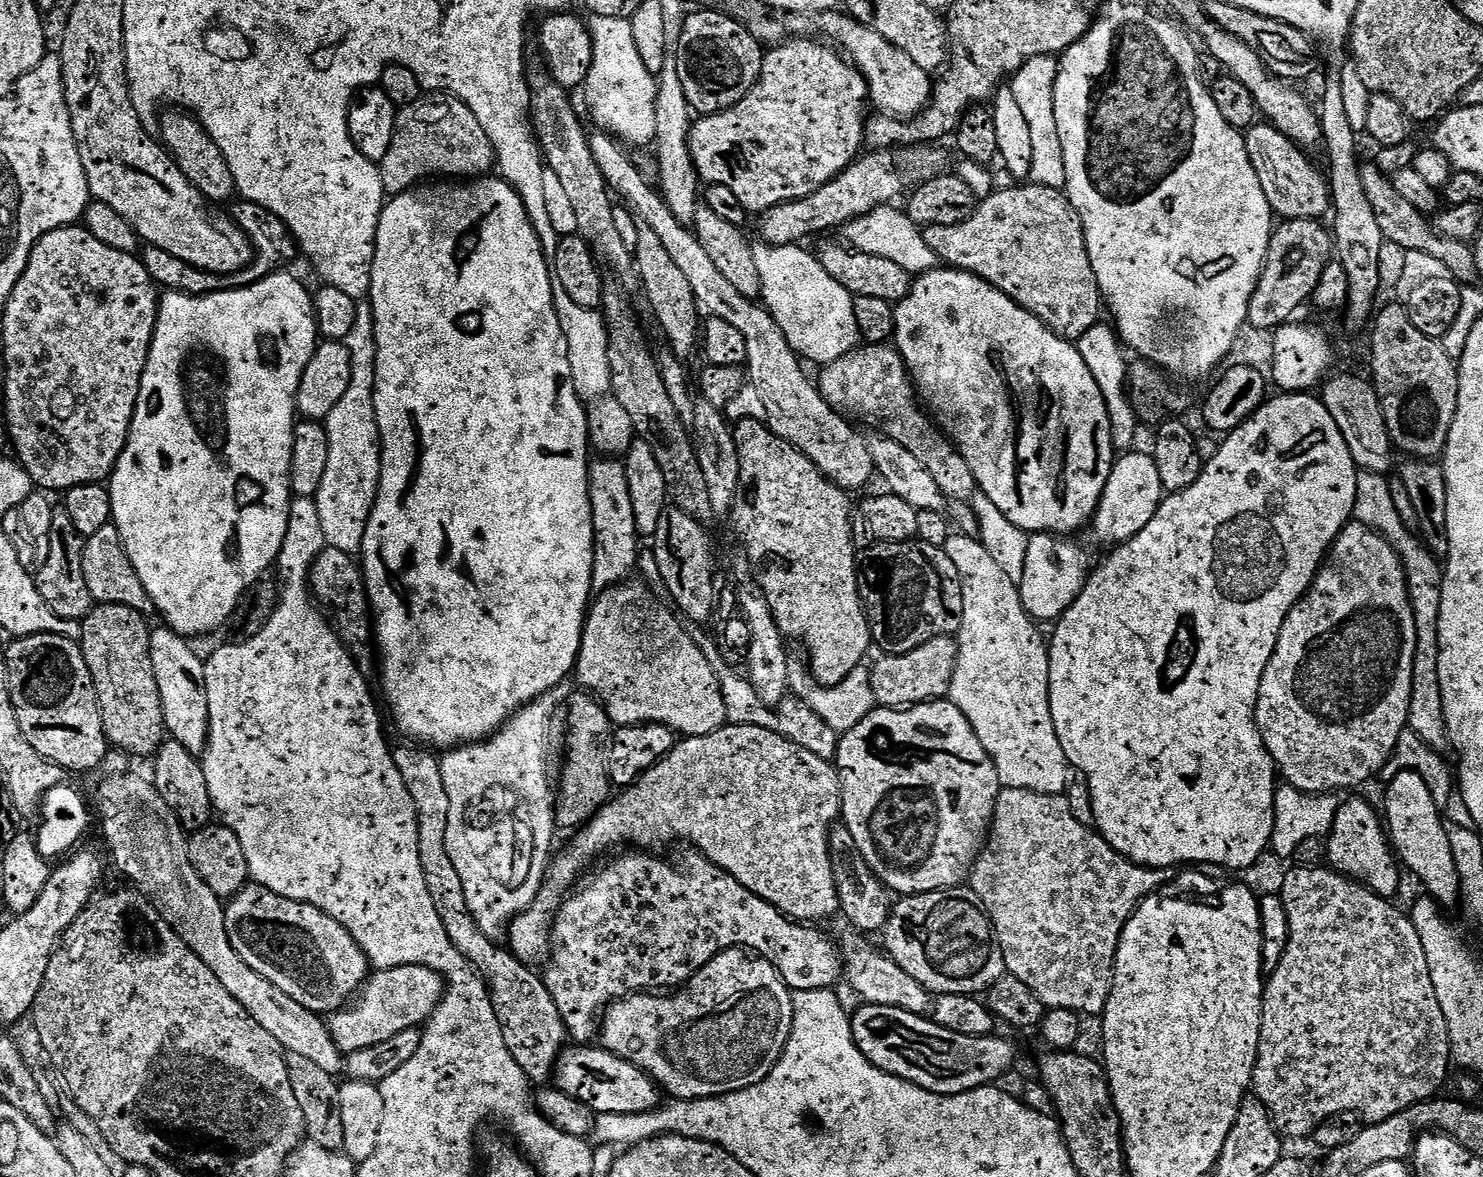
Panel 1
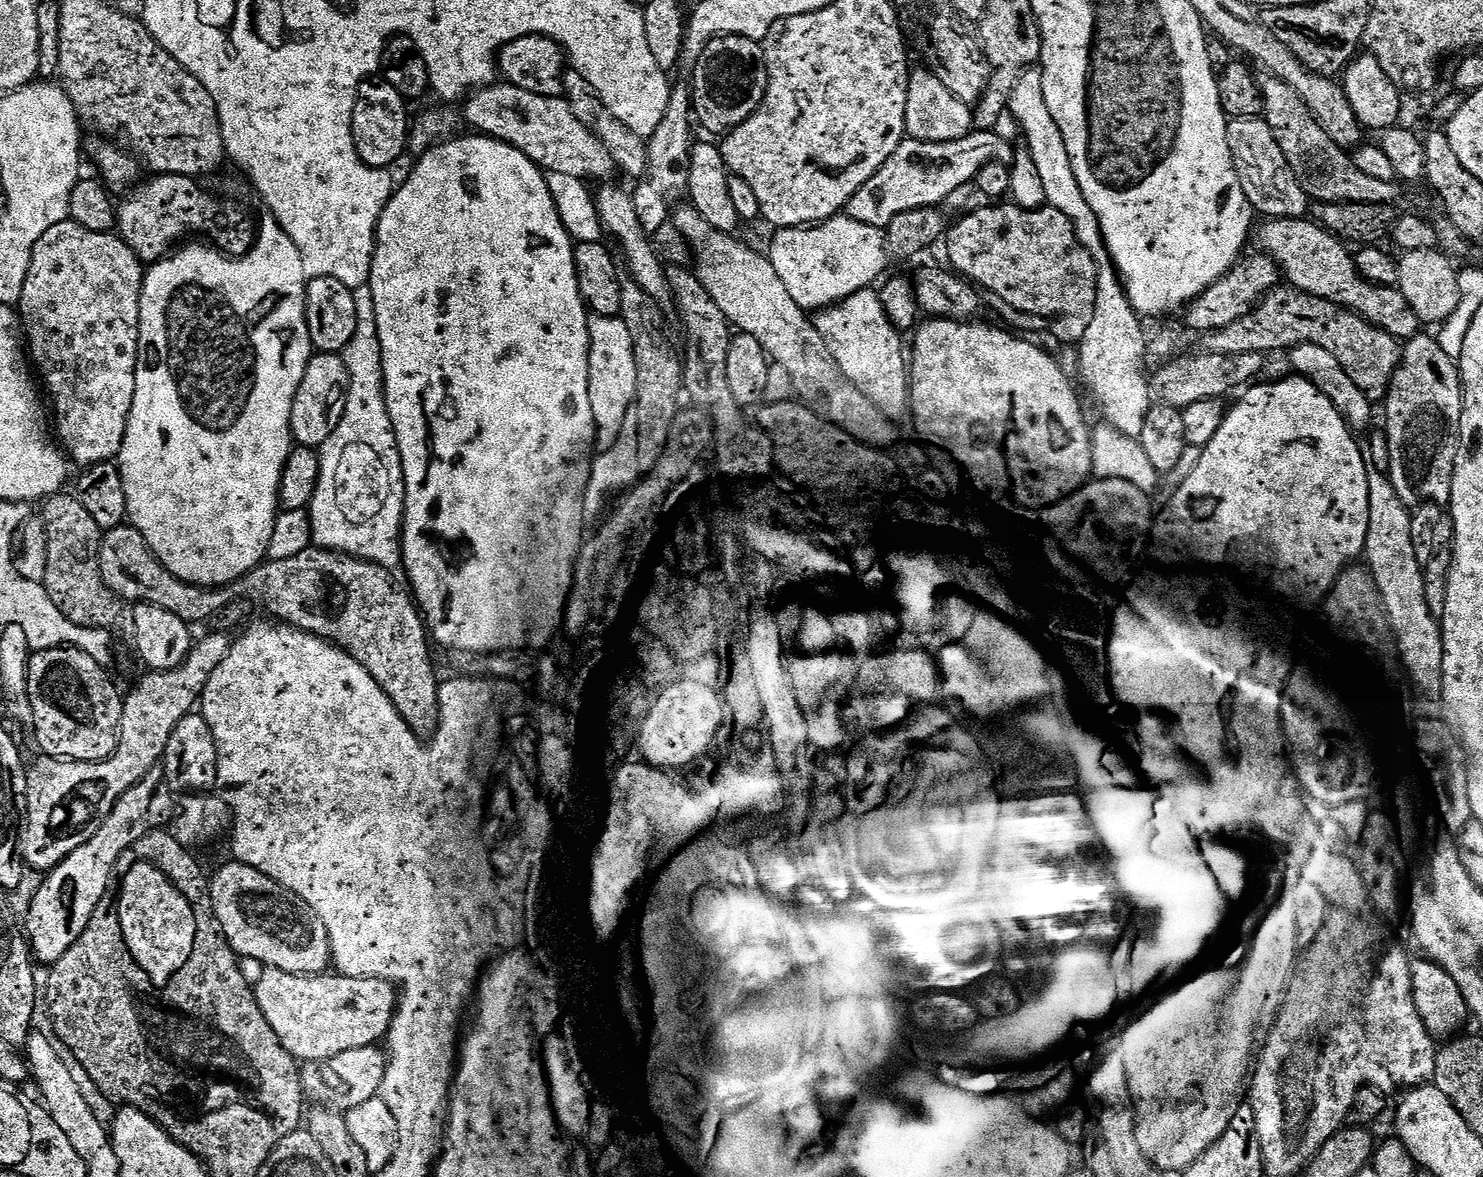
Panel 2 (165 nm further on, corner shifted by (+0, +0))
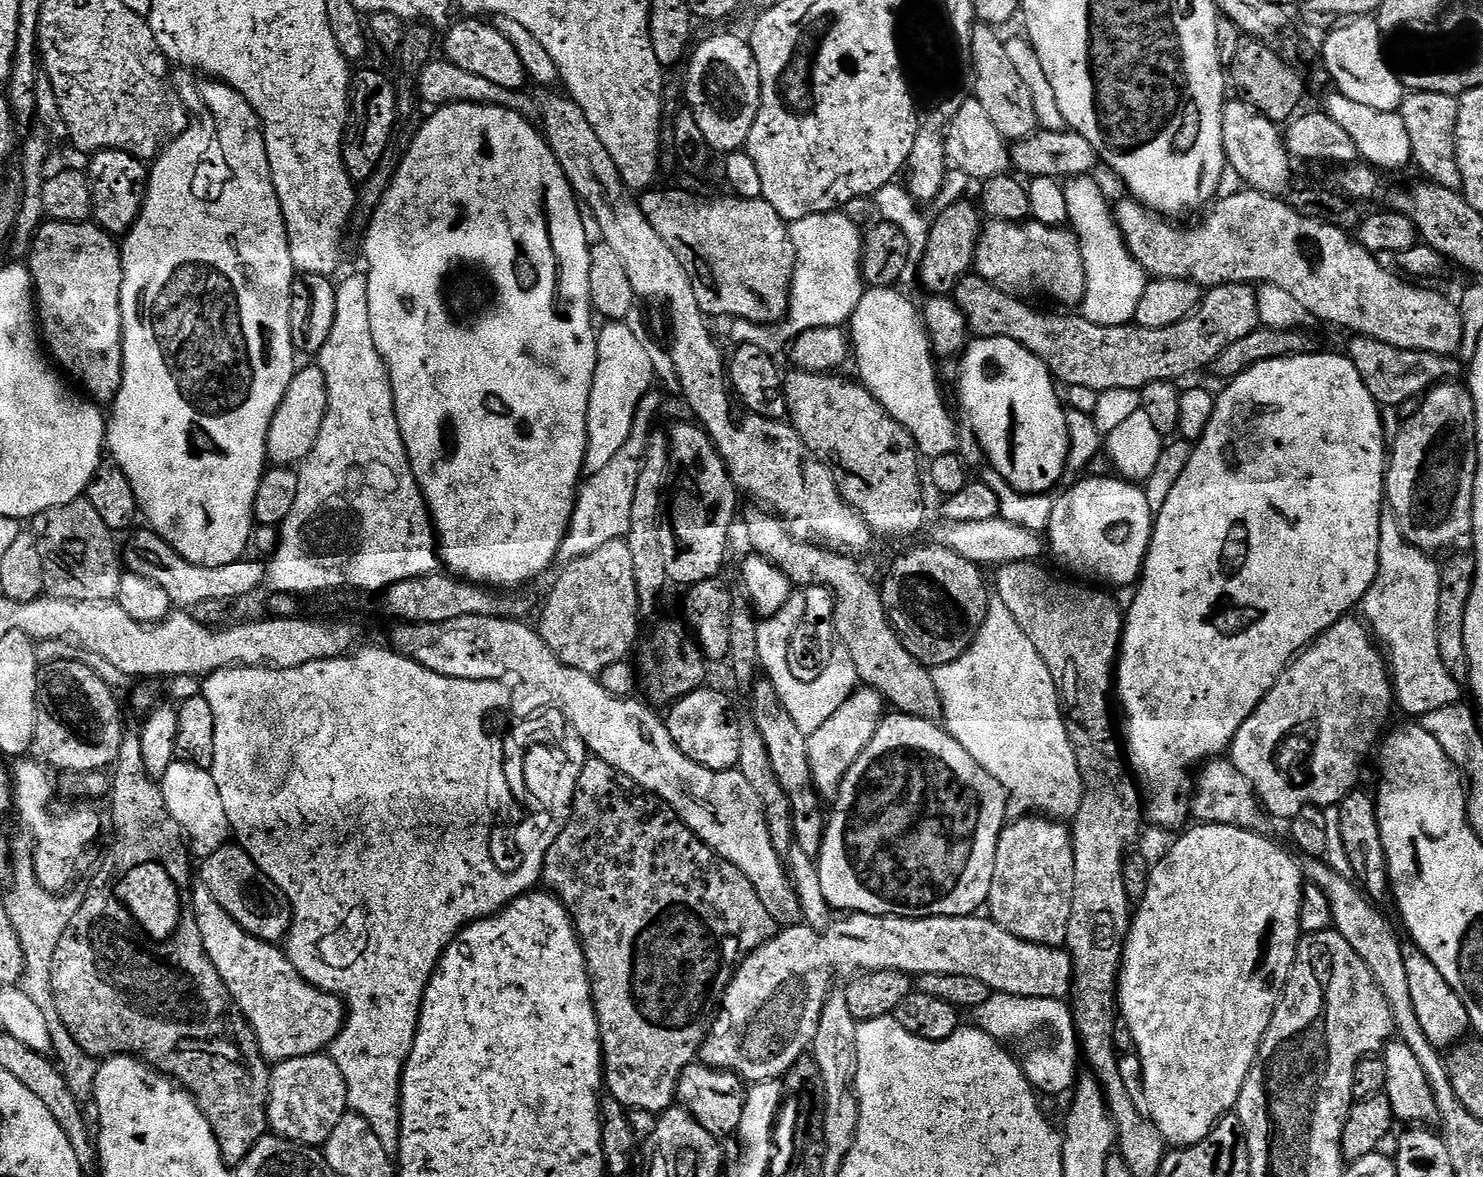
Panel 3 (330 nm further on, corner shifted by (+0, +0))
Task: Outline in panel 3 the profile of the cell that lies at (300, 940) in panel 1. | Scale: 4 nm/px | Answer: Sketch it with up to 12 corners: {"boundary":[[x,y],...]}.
{"boundary":[[220,847],[200,876],[254,938],[279,945],[292,909],[243,848]]}

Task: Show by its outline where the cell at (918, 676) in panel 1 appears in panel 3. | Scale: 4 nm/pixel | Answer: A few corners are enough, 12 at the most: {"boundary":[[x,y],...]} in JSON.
{"boundary":[[860,686],[807,733],[810,774],[825,801],[870,746],[886,701]]}

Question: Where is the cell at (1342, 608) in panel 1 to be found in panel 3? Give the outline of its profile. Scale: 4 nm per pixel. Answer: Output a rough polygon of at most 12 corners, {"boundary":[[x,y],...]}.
{"boundary":[[1343,616],[1230,749],[1269,817],[1357,787],[1394,712],[1386,657]]}

